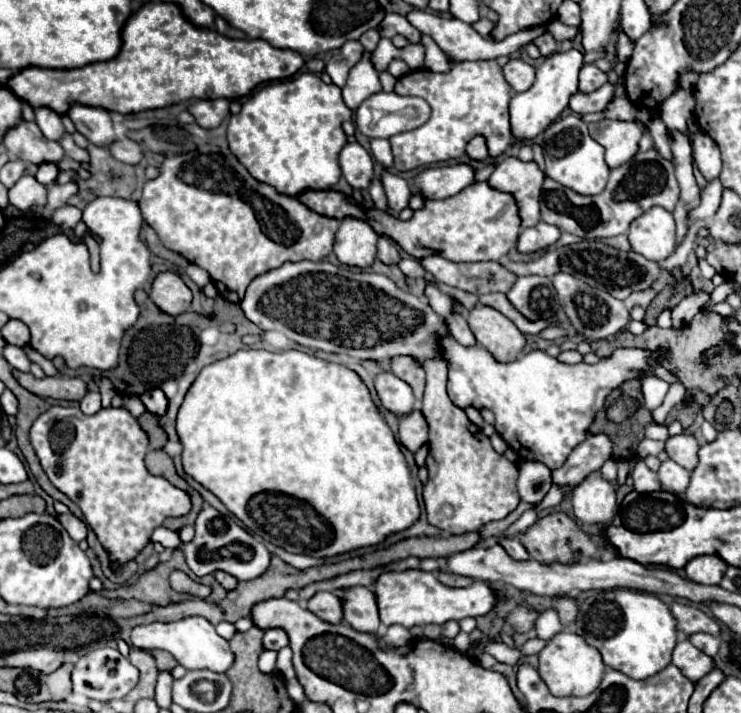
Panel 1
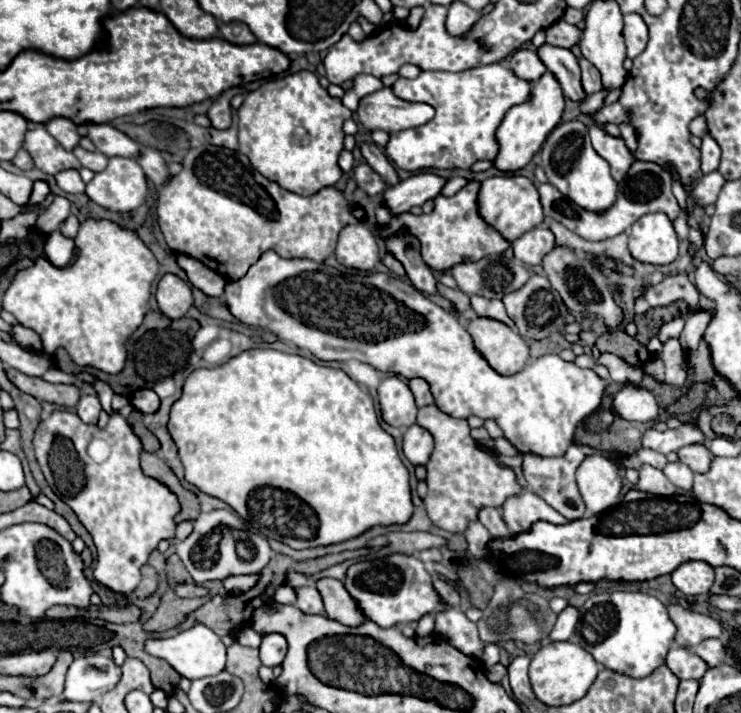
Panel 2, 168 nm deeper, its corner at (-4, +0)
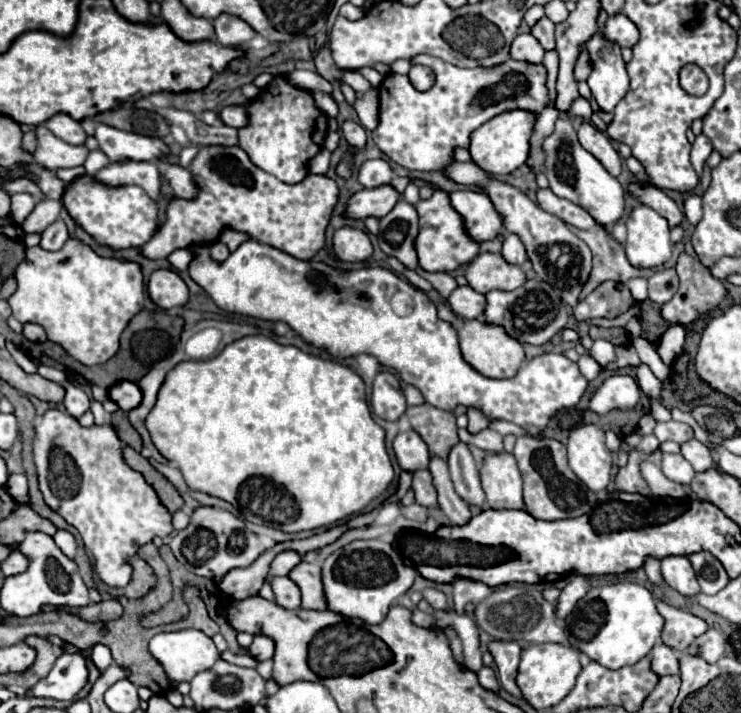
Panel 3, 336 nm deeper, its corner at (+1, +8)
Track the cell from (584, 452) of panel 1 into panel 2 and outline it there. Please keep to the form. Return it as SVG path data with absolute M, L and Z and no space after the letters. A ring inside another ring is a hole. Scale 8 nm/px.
M572 444L566 452L566 456L560 456L560 458L542 458L542 456L534 456L534 454L524 454L524 478L530 486L532 492L536 492L540 498L544 498L554 510L558 510L562 516L566 516L568 520L578 520L586 514L586 508L584 508L584 502L582 502L582 496L578 492L578 486L576 486L576 468L584 462L586 456L592 456L592 454L600 454L598 448L592 448L588 444Z

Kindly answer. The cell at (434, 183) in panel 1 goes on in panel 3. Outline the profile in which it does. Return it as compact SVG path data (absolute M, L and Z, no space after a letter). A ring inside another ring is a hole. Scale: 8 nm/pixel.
M381 186L375 190L361 190L361 192L355 192L347 200L347 208L343 216L353 218L353 220L365 220L367 216L383 218L385 214L391 212L391 208L397 204L399 198L401 196L391 186Z

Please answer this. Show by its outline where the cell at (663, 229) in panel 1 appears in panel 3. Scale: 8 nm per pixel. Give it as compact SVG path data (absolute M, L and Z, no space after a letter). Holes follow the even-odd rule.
M637 206L627 218L627 260L635 268L659 268L671 258L669 226L653 208Z

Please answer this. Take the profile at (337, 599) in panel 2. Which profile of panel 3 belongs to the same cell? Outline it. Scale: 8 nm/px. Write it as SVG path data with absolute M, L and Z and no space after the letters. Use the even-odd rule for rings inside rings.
M299 562L289 578L301 590L301 608L305 610L327 610L323 584L321 584L321 564L319 562Z

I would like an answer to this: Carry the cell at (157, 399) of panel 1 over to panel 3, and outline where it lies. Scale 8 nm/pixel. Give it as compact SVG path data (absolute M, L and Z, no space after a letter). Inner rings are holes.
M123 380L123 382L113 384L113 386L109 388L109 398L111 398L121 410L127 412L127 410L133 410L133 408L139 406L139 402L141 402L141 390L137 388L137 384Z

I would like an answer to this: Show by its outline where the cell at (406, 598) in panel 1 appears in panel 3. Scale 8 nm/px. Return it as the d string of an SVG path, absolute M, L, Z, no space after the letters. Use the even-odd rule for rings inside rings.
M355 540L325 558L321 576L327 610L347 618L359 618L365 624L379 624L387 616L389 606L411 588L417 572L403 564L391 544L381 540Z

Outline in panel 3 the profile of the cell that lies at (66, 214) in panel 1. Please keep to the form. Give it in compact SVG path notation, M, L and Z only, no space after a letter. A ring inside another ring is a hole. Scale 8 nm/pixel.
M55 220L55 224L51 224L51 226L41 234L39 246L41 246L43 250L55 252L55 250L63 248L63 244L67 242L67 238L69 238L69 234L67 234L67 228L65 228L63 220Z

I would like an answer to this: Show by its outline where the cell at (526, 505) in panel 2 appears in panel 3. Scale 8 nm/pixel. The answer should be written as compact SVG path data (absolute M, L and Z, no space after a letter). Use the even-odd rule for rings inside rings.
M487 454L479 468L479 476L489 508L523 508L523 480L513 454Z

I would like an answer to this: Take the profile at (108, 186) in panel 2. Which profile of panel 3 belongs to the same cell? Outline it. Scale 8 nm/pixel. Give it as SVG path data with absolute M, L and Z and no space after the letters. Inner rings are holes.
M111 162L107 168L93 174L95 180L109 186L141 186L153 200L161 198L161 176L155 162Z

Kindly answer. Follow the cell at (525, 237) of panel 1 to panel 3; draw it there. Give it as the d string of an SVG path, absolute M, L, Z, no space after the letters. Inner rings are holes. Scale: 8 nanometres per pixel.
M507 234L507 236L505 236L501 254L503 254L503 258L505 258L509 264L515 264L515 266L521 266L521 264L527 260L525 246L523 246L523 242L521 242L515 234Z

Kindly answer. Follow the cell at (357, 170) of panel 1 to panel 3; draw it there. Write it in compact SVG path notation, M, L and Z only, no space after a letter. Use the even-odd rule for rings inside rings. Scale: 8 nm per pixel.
M367 160L359 168L359 182L365 188L379 188L389 184L393 178L393 170L385 160Z

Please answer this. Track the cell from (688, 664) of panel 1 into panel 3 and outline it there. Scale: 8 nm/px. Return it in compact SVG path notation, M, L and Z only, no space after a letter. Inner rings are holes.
M657 642L655 648L651 648L651 670L657 676L665 676L665 674L679 674L679 658L677 654L665 646L663 642Z

